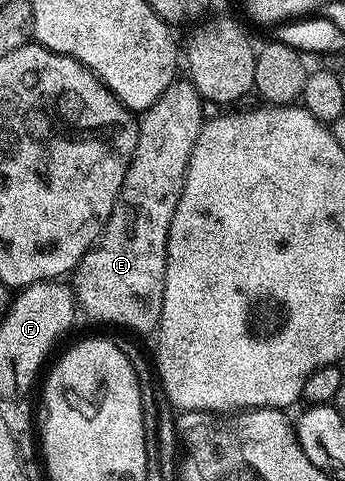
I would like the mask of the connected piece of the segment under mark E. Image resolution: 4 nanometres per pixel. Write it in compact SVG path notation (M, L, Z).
M178 77L168 85L168 89L164 89L164 93L160 93L158 100L147 111L141 112L134 158L128 165L124 185L114 202L102 236L96 246L87 251L86 256L79 261L72 275L72 290L77 306L86 310L88 318L95 319L98 323L111 323L114 327L127 327L128 330L139 331L142 335L149 331L150 334L157 332L162 316L168 229L172 225L180 193L184 189L186 166L194 142L204 122L202 107L204 100L190 79Z

